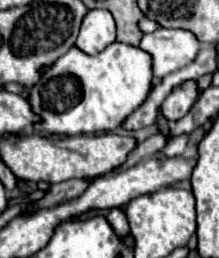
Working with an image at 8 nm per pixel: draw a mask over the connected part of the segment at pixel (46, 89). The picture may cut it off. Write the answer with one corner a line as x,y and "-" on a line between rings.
113,42
95,56
87,56
73,46
53,66
41,70
41,78
35,86
29,88
27,100
31,104
31,110
39,116
39,120
33,124
35,130
45,130
47,134
57,136
99,134
99,132
111,132
117,126
121,126
121,122
145,102
149,90
151,90
151,56
141,48

